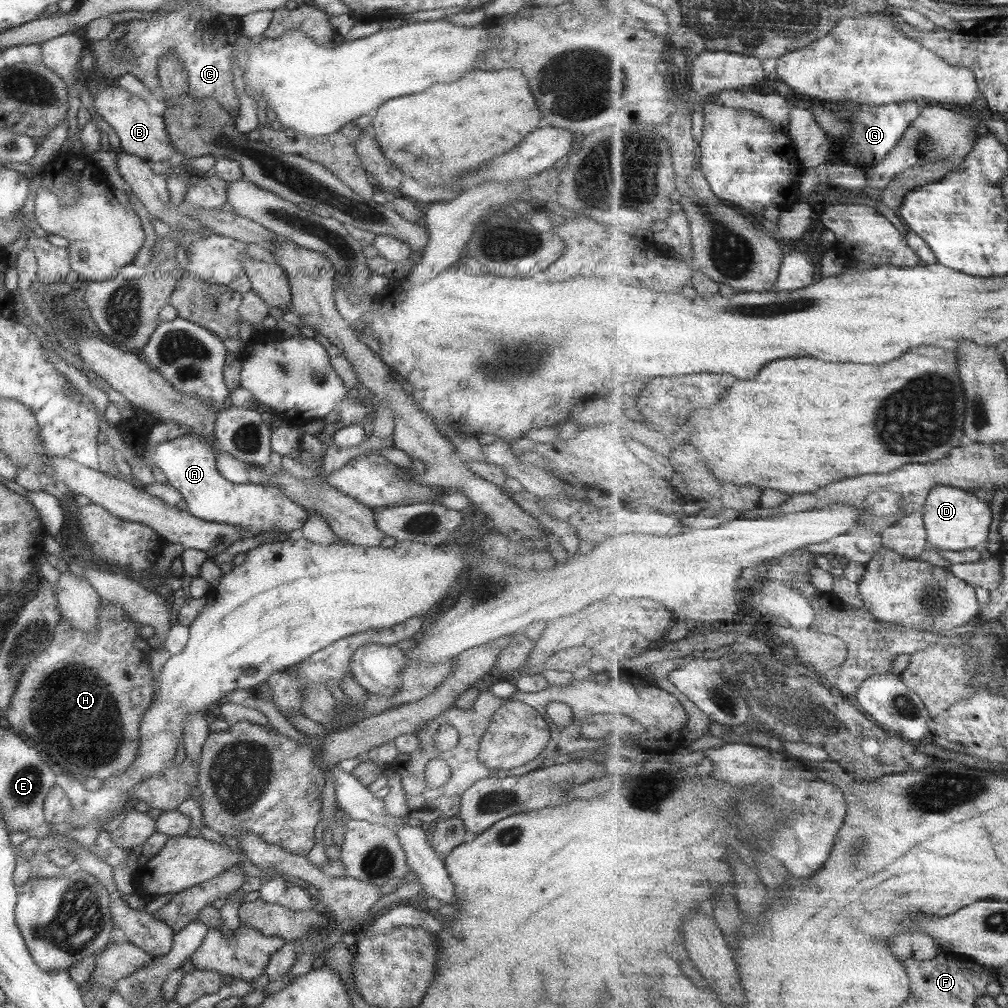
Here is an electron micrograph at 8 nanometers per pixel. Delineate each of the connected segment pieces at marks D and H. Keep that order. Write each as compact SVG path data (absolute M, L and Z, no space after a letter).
M937 486L929 493L924 506L924 525L928 532L928 542L937 549L964 551L977 548L991 534L993 510L991 505L971 491L953 486Z
M102 600L97 614L96 630L92 634L72 629L64 618L59 619L51 642L43 651L36 653L19 675L17 688L9 700L7 722L19 736L33 740L47 754L47 758L51 758L51 762L65 772L81 776L81 781L83 778L97 778L103 782L121 774L135 759L139 721L149 707L154 688L147 653L133 646L142 624L133 622L116 604Z

